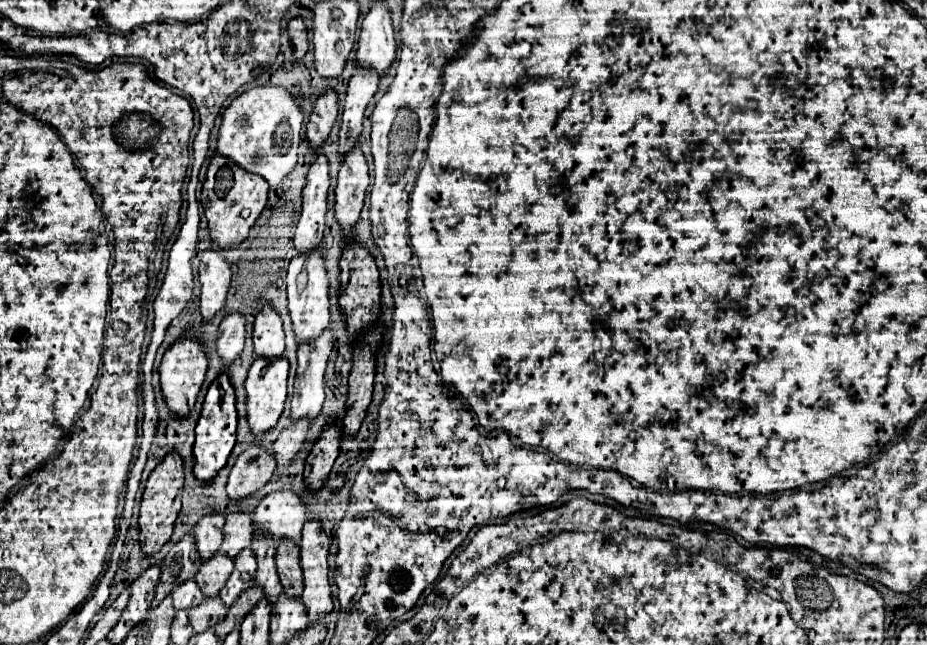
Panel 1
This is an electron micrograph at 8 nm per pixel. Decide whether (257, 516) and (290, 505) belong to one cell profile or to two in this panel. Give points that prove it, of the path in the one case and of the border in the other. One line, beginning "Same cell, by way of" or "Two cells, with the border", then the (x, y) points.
Same cell, by way of (274, 515)

